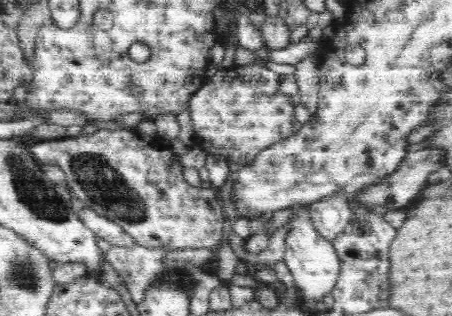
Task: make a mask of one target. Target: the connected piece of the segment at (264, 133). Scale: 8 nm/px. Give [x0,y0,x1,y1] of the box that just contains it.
[189,62,301,165]

